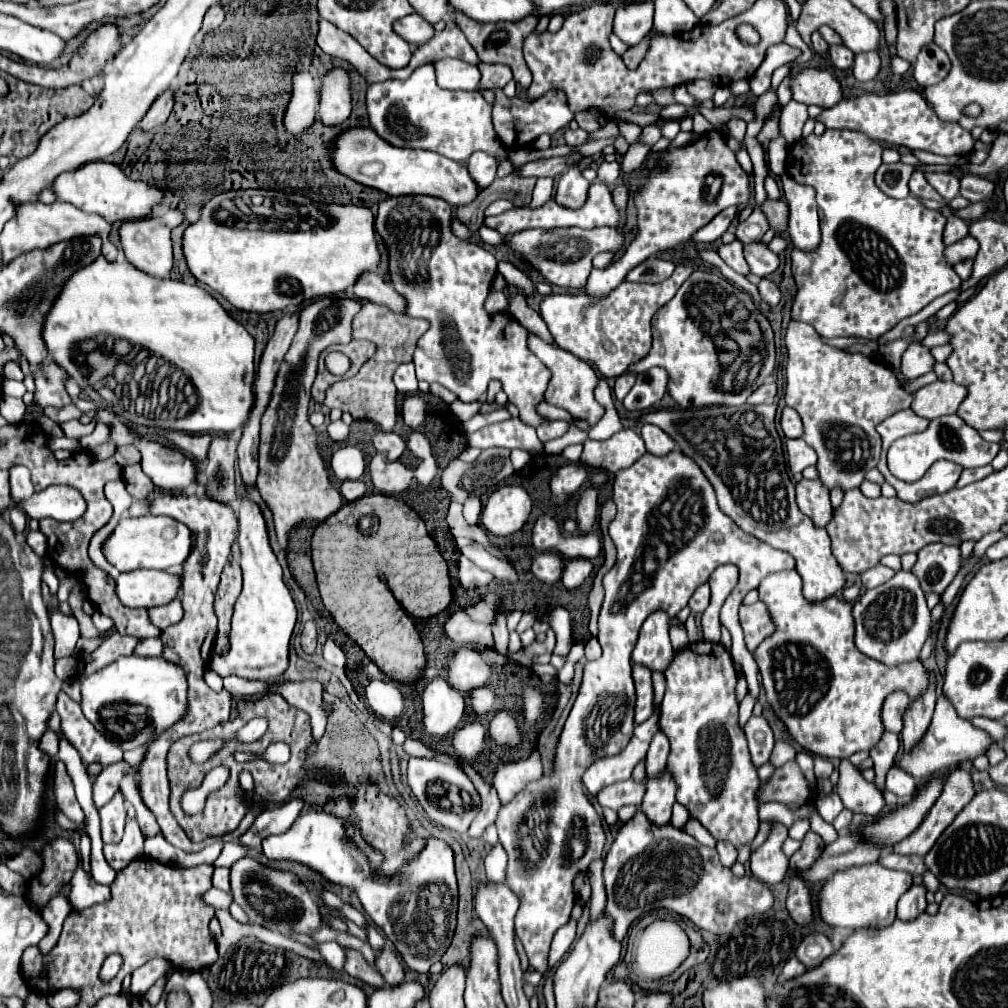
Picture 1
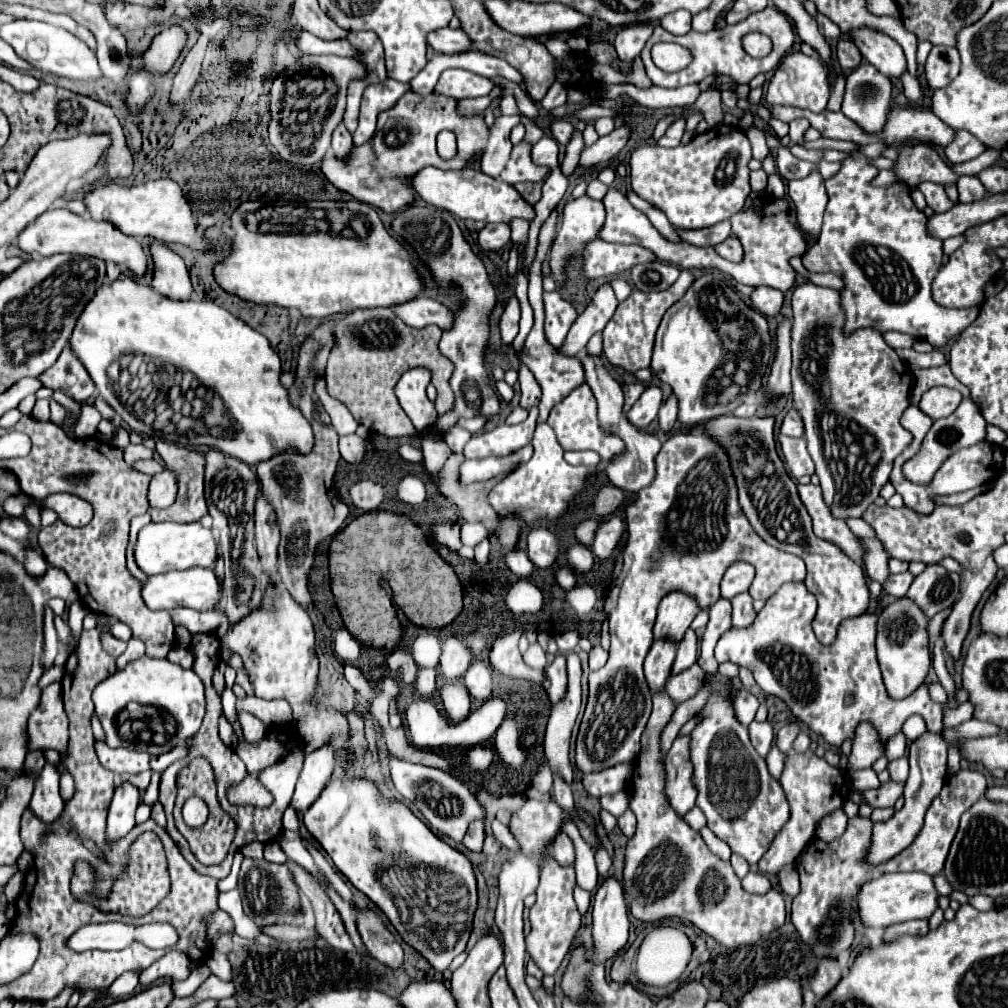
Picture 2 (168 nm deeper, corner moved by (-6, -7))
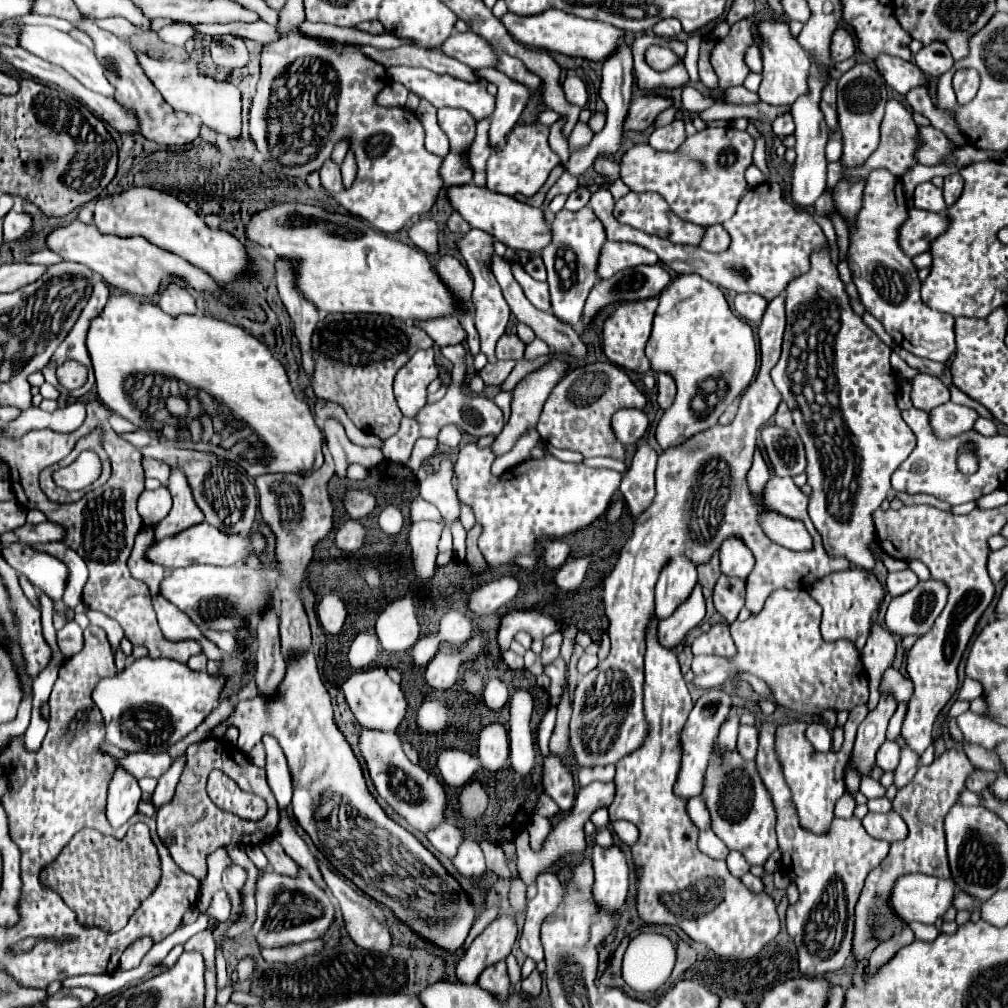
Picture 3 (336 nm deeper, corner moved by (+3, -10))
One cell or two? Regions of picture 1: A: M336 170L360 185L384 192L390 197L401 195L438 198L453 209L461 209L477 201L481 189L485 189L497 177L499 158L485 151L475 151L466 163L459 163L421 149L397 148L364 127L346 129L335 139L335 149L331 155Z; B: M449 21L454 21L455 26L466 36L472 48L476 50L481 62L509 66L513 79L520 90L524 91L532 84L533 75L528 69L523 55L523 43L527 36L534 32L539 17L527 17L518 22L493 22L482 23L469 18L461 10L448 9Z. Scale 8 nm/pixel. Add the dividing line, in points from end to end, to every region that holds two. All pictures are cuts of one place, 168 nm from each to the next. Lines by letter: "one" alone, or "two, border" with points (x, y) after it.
A: two, border (466, 163), (469, 175), (478, 184), (480, 189)
B: one

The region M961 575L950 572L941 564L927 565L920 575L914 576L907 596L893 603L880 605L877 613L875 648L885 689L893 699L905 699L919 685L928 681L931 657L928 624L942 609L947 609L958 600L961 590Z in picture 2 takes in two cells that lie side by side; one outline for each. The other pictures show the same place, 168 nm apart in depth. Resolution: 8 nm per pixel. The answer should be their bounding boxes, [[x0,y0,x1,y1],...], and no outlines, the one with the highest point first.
[[907,564,961,618],[875,596,931,699]]

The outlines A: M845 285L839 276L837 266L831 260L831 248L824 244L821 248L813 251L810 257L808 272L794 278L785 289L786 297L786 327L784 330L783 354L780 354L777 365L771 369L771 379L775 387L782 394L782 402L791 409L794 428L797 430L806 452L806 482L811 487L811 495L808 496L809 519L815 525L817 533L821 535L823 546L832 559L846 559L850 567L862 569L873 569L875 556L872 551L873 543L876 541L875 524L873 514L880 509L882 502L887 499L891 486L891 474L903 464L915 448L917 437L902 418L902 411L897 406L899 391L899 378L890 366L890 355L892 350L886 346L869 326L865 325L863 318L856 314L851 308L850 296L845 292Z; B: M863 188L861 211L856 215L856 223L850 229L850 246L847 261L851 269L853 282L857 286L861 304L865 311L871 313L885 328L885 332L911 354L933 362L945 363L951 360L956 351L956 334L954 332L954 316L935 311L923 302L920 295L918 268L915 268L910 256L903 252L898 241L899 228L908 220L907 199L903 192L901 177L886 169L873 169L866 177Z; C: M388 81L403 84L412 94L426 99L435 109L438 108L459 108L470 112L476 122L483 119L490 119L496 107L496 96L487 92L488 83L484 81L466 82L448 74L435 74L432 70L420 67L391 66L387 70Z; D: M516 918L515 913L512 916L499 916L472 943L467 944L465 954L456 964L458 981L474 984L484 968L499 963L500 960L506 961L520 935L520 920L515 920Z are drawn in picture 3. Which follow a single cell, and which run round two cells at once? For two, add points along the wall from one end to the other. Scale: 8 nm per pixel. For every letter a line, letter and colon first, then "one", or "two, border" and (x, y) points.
A: one
B: one
C: one
D: one

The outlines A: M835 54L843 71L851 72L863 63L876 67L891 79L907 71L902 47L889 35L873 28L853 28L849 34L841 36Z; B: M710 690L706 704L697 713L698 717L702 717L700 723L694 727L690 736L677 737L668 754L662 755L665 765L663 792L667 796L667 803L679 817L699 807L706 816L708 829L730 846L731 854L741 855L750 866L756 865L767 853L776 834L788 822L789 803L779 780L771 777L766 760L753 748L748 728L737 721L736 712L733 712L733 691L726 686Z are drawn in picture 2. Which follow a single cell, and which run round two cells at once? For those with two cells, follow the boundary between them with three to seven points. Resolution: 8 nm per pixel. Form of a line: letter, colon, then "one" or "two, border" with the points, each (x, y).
A: two, border (846, 35), (859, 51), (864, 62)
B: two, border (689, 736), (688, 754), (692, 765), (691, 782), (696, 792), (695, 806)

